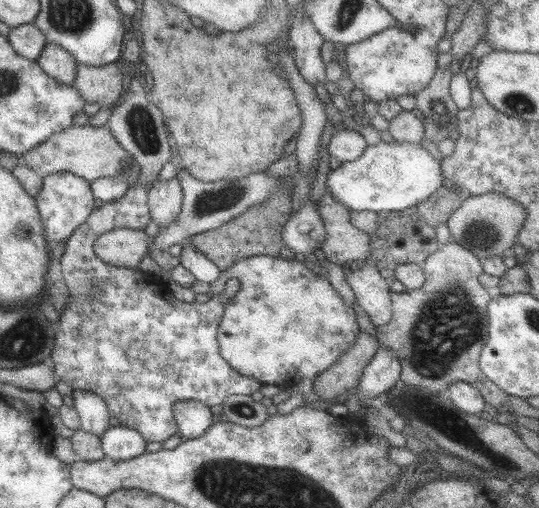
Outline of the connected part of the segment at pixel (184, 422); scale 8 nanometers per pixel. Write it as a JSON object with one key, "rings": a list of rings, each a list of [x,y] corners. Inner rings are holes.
{"rings":[[[195,400],[177,401],[173,415],[183,439],[199,437],[213,425],[211,408]]]}

